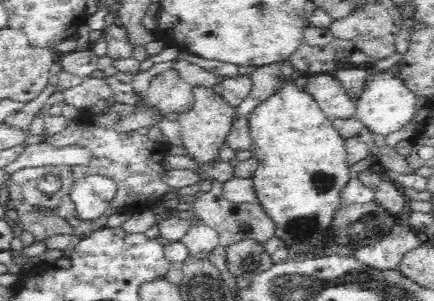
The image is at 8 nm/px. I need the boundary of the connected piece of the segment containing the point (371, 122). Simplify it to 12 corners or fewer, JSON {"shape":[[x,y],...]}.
{"shape":[[370,71],[354,117],[386,136],[415,117],[417,96]]}

